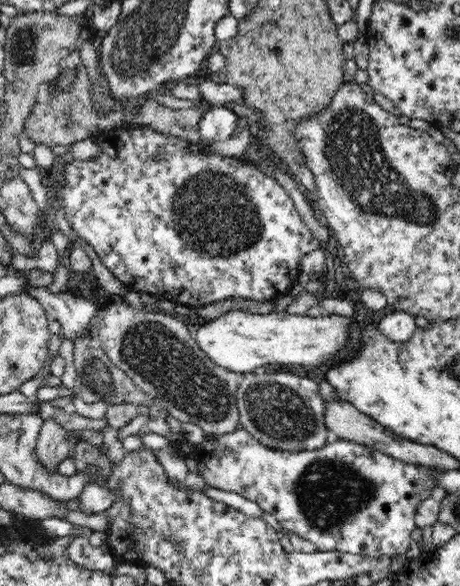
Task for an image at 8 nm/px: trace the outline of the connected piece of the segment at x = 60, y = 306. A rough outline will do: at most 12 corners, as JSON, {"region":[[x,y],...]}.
{"region":[[29,287],[49,318],[75,342],[90,333],[97,306],[64,291]]}

